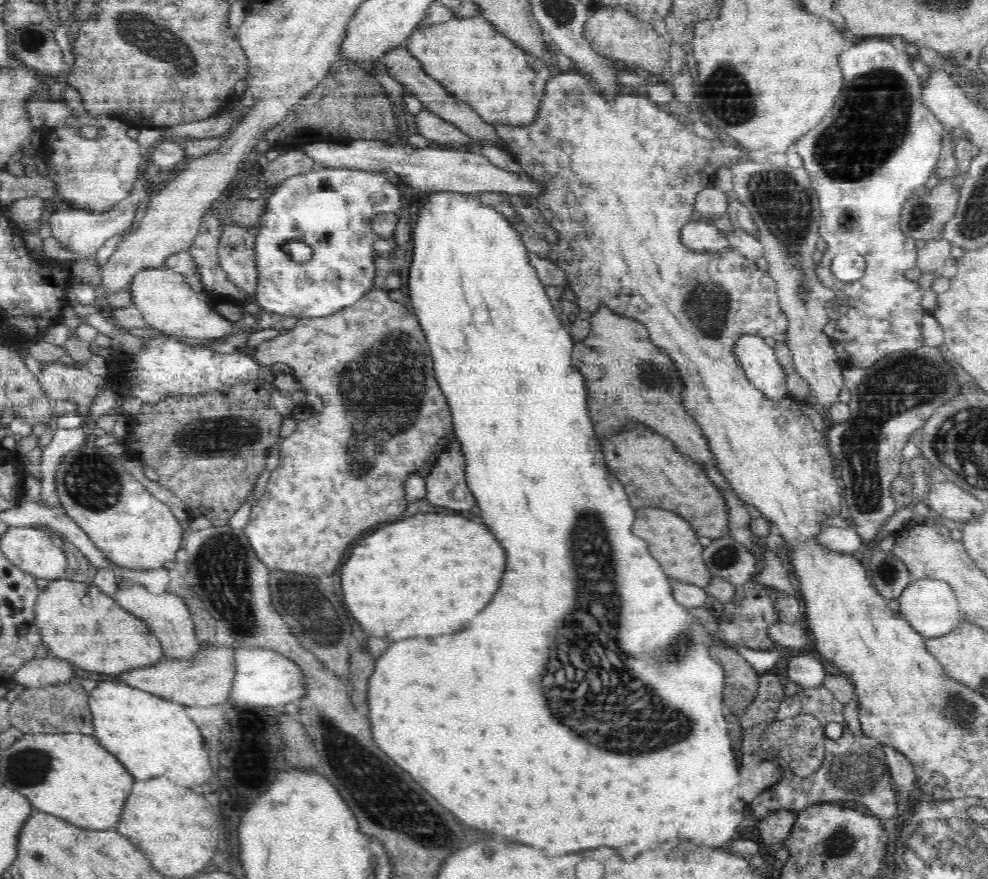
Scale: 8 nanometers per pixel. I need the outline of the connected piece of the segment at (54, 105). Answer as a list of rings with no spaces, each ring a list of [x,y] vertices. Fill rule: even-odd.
[[[32,94],[28,98],[26,109],[34,128],[58,128],[74,116],[70,106],[67,106],[64,101],[42,98],[39,94]]]

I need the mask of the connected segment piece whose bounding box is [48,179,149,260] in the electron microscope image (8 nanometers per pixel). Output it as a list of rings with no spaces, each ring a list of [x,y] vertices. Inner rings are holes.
[[[144,179],[137,182],[130,190],[130,194],[124,200],[117,202],[116,206],[108,212],[96,213],[78,208],[54,210],[48,220],[52,236],[56,238],[62,248],[82,256],[83,259],[90,257],[89,260],[91,260],[108,238],[112,238],[116,234],[125,234],[130,230],[138,203],[148,200],[149,196]]]

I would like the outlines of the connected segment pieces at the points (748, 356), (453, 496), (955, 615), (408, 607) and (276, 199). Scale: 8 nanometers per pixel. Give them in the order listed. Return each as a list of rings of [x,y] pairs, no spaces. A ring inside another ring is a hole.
[[[755,334],[740,336],[734,345],[734,355],[738,357],[748,380],[772,401],[789,397],[786,388],[786,373],[775,355],[775,351]]]
[[[450,438],[446,450],[425,478],[426,499],[431,505],[456,512],[475,510],[475,498],[466,482],[465,460],[457,439]]]
[[[927,578],[913,581],[897,599],[900,603],[899,614],[925,639],[948,634],[962,622],[963,616],[960,612],[955,593],[943,580]]]
[[[416,514],[410,516],[402,522],[394,522],[388,524],[380,530],[376,530],[374,534],[370,534],[368,538],[364,538],[358,546],[354,546],[354,550],[350,552],[348,560],[342,564],[340,568],[340,586],[342,586],[342,596],[344,596],[344,604],[350,612],[350,616],[358,622],[364,632],[376,638],[388,638],[390,642],[394,640],[402,640],[402,638],[412,638],[412,636],[438,636],[438,634],[450,634],[454,630],[460,630],[470,618],[474,618],[494,596],[494,592],[500,586],[500,578],[504,572],[504,550],[500,548],[500,544],[496,542],[496,538],[490,534],[490,530],[482,524],[474,524],[470,519],[460,518],[460,516],[442,516],[442,514]]]
[[[316,167],[299,175],[290,175],[267,192],[266,211],[257,224],[253,259],[256,263],[257,285],[254,292],[261,312],[275,312],[282,316],[318,318],[341,311],[358,302],[374,288],[374,242],[380,236],[368,230],[370,220],[378,214],[398,212],[401,204],[400,190],[385,173],[353,168]],[[292,240],[300,240],[312,248],[308,262],[292,262],[280,248]]]

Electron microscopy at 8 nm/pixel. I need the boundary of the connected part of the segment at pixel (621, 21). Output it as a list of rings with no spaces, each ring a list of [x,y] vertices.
[[[620,7],[596,9],[586,20],[583,36],[594,49],[594,52],[610,59],[612,62],[622,62],[629,69],[637,67],[640,73],[650,72],[653,80],[664,80],[668,77],[667,58],[670,44],[660,37],[654,27],[630,15]]]

